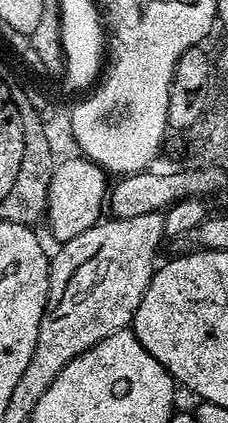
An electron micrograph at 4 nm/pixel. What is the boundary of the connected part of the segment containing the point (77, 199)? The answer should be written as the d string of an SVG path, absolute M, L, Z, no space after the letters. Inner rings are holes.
M83 156L68 158L57 165L52 172L48 185L48 208L46 223L48 230L57 238L57 243L69 242L74 236L86 232L91 226L101 221L102 212L106 210L106 199L110 193L109 175L103 166ZM108 177L108 178L107 178Z

